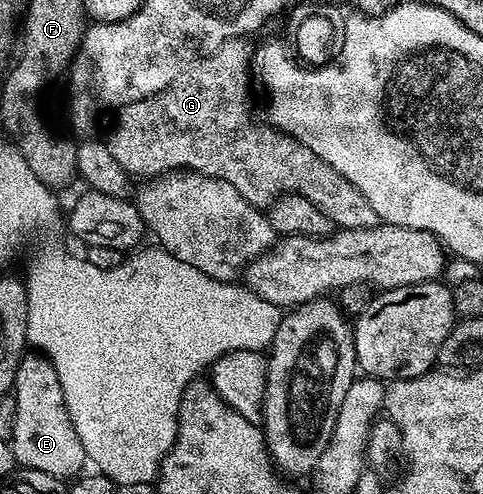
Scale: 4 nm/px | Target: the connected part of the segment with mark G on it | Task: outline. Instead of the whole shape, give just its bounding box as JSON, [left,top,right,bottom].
[107,38,378,229]

